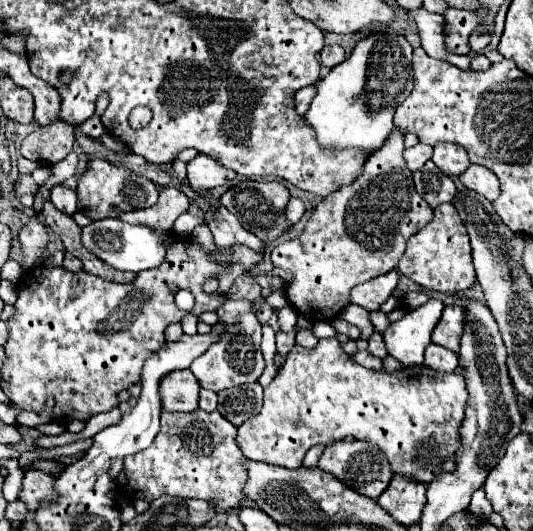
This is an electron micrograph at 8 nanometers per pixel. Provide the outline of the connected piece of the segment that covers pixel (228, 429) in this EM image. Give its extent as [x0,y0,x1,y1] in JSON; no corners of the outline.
[125,409,249,515]

